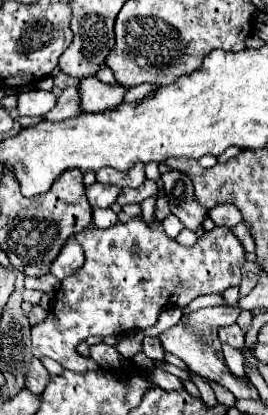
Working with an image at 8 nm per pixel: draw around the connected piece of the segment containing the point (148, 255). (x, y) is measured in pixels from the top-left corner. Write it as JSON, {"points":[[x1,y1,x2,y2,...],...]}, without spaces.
{"points":[[130,219,128,223,116,223,108,229,90,227,88,231,76,233,74,239,82,247,86,261,80,271,76,271,76,275,70,275,60,283,60,289,54,297,54,307,50,309,46,321,31,328,31,348,34,357,50,357,58,361,64,369,72,369,76,373,99,369,99,365,91,357,76,353,76,345,86,337,122,335,134,329,144,331,158,321,158,315,166,305,182,307,200,295,220,293,228,287,238,287,240,269,246,261,244,247,228,227,214,227,212,231,204,231,194,247,178,245,164,233,160,221,156,221,156,227,148,227,144,219]]}

